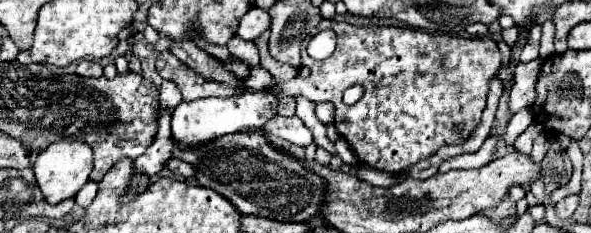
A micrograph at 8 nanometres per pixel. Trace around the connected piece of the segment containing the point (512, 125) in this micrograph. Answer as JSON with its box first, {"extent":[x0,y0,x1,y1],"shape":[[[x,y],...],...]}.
{"extent":[503,107,533,143],"shape":[[[525,107],[525,109],[521,109],[517,115],[513,115],[513,119],[509,121],[509,125],[507,125],[505,133],[503,133],[505,141],[507,141],[507,143],[513,143],[515,137],[517,137],[519,133],[523,133],[529,123],[533,123],[533,113],[531,113],[529,107]]]}

